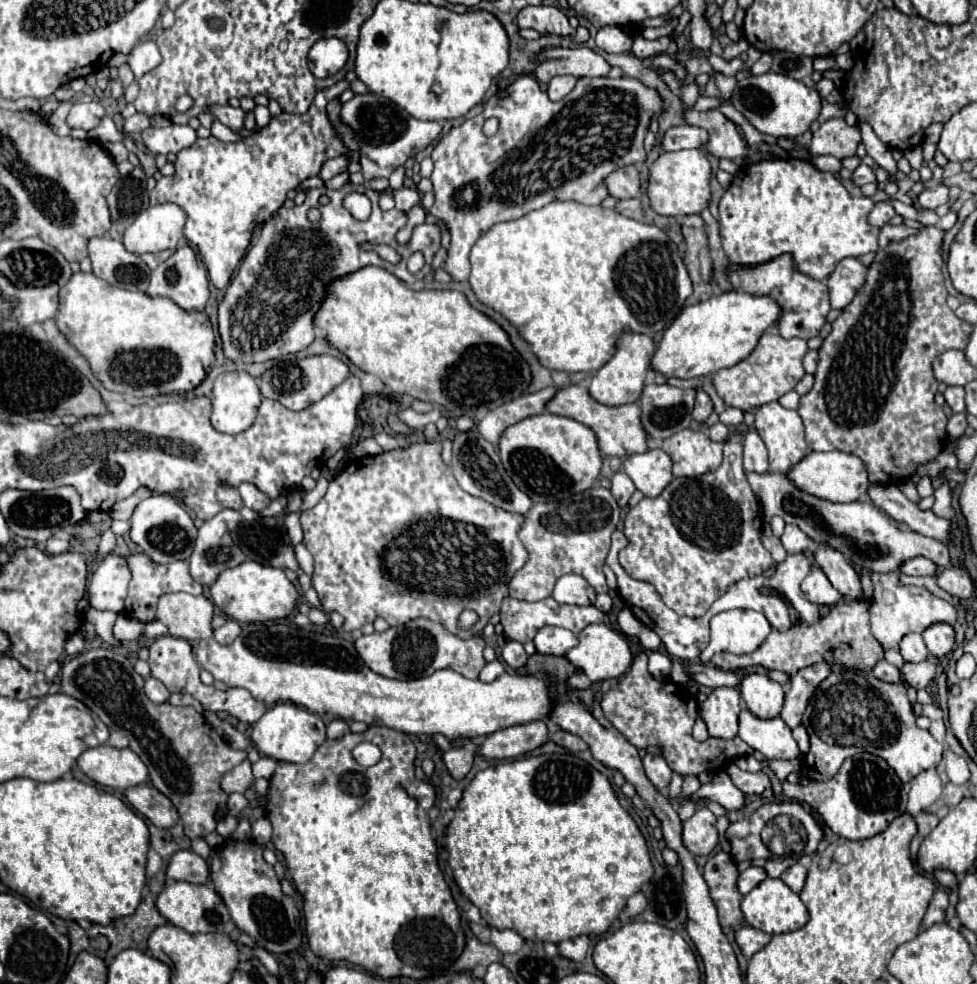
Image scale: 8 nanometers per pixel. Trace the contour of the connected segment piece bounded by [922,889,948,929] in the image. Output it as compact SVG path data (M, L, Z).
M936 891L930 905L928 905L928 911L924 915L924 921L922 921L922 929L928 929L932 927L934 923L940 923L944 921L944 915L946 915L946 907L948 907L948 893L946 891Z

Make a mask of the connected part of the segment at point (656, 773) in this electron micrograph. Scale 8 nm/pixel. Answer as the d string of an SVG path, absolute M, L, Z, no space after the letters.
M644 755L642 765L644 765L646 777L650 779L650 783L656 789L666 789L668 787L670 779L672 779L672 769L664 761L664 757L660 757L660 755Z

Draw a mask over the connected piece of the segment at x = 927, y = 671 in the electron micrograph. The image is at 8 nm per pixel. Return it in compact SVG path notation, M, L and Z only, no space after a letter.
M922 661L922 663L904 663L904 667L900 669L900 675L904 677L904 681L914 687L914 689L924 689L932 683L934 675L936 675L936 665L930 661Z

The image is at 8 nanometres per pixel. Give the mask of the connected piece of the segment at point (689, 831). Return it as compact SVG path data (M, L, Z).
M698 807L696 813L682 825L682 843L694 855L708 855L718 845L716 817L708 807Z

